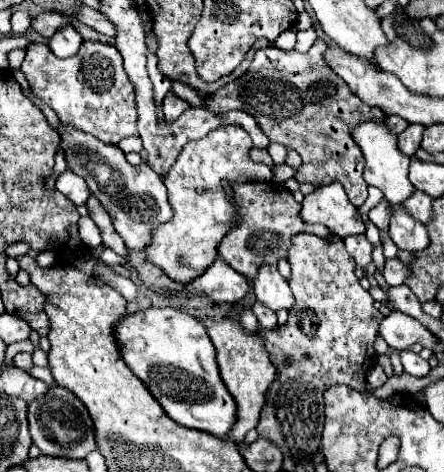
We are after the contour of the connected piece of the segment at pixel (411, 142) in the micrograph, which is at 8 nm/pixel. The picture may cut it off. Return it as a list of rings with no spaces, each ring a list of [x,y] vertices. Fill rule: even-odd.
[[[409,125],[403,133],[399,133],[399,137],[397,137],[397,147],[399,147],[399,151],[411,157],[411,155],[419,149],[419,145],[421,145],[423,129],[425,129],[425,127],[421,127],[421,125]]]

